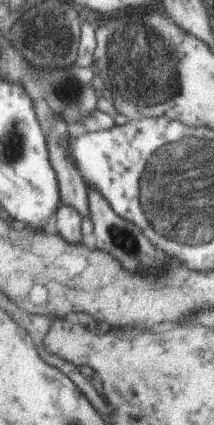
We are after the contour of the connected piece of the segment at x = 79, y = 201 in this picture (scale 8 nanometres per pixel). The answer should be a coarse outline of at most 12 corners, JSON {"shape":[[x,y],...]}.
{"shape":[[52,111],[49,153],[62,203],[91,218],[87,184],[72,156],[69,120]]}

